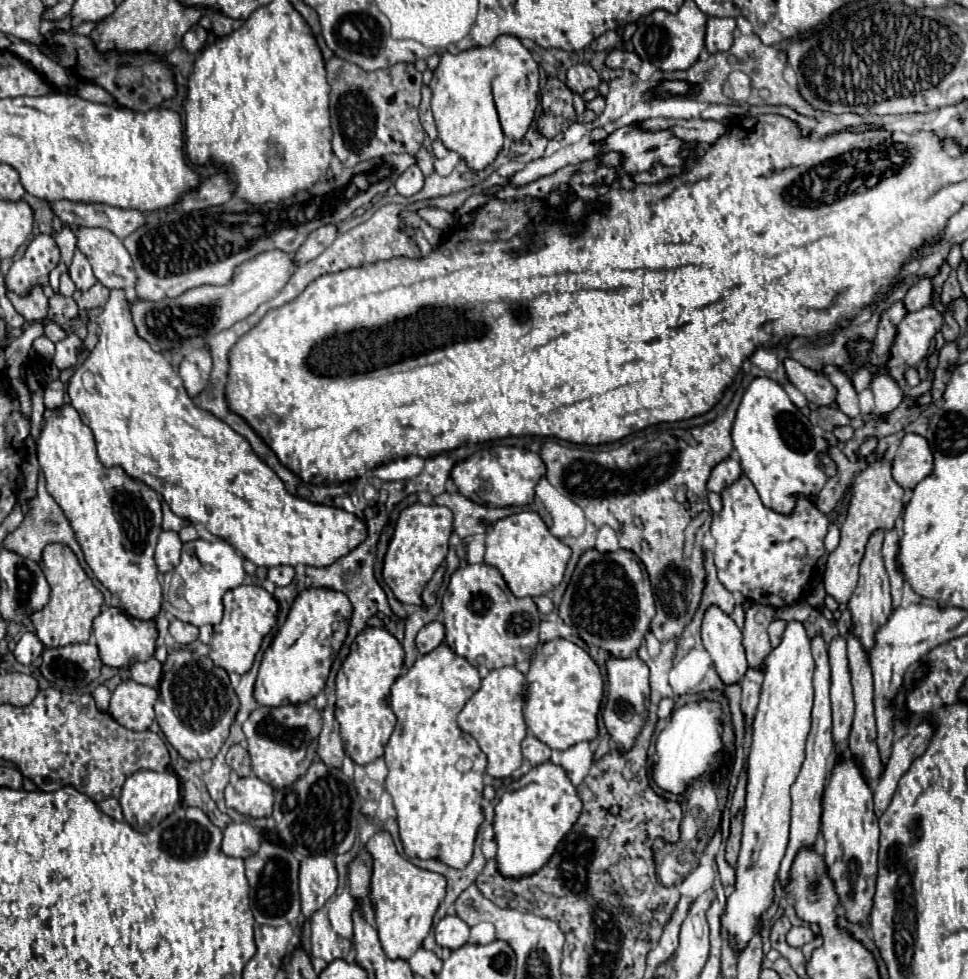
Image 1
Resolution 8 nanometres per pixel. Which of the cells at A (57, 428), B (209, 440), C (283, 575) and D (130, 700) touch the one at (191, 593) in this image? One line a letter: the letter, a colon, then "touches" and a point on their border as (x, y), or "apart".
A: touches (162, 596)
B: touches (232, 545)
C: apart
D: apart

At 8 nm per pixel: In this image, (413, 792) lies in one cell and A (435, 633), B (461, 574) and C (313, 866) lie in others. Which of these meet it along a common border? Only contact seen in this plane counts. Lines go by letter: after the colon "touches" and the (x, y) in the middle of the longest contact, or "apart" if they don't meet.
A: touches (432, 649)
B: touches (460, 656)
C: apart

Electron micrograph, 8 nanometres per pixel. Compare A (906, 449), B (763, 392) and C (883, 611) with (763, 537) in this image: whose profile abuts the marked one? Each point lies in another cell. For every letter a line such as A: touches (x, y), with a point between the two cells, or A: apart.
A: apart
B: touches (771, 507)
C: apart

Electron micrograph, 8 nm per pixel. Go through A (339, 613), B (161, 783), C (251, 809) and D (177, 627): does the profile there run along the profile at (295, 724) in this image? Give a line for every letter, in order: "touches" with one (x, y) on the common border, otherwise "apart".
A: touches (284, 704)
B: apart
C: touches (263, 781)
D: apart

